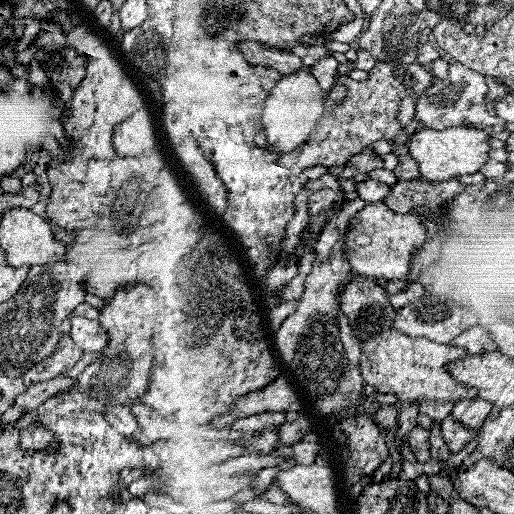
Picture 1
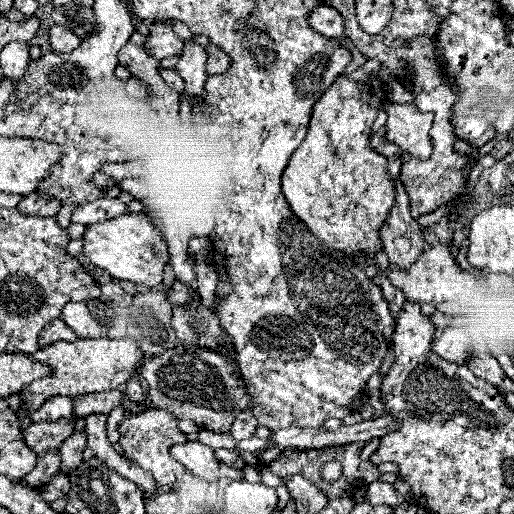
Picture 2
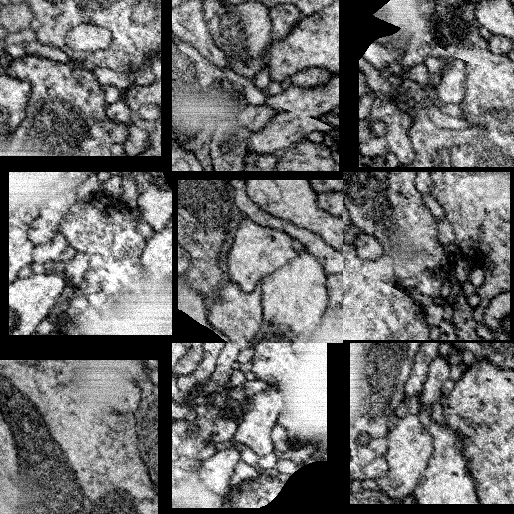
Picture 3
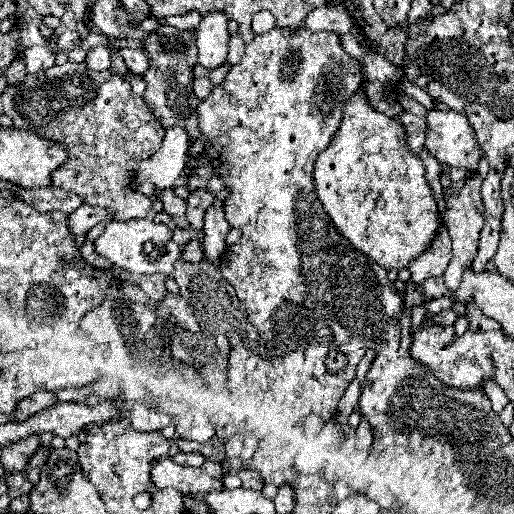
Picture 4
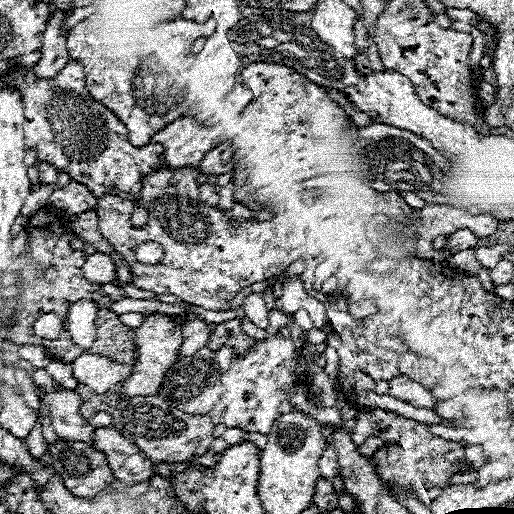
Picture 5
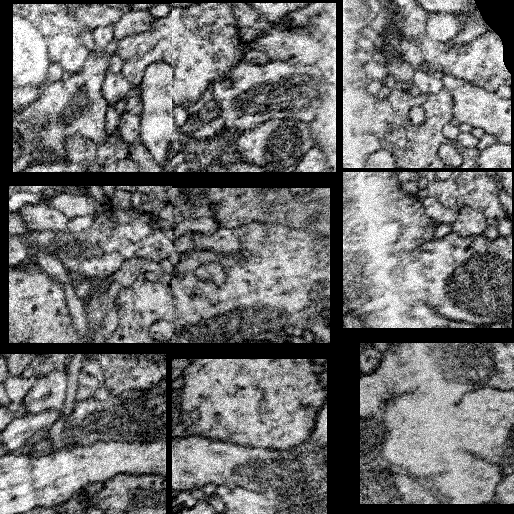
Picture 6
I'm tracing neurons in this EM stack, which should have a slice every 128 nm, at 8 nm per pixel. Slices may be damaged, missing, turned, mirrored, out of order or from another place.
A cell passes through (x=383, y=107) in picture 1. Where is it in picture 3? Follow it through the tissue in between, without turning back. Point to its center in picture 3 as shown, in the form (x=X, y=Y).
(x=492, y=205)

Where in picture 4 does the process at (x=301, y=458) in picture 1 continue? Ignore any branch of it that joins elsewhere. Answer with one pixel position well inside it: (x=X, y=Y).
(x=193, y=459)

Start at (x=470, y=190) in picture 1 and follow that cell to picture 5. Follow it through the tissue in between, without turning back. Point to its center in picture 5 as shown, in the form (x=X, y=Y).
(x=226, y=493)

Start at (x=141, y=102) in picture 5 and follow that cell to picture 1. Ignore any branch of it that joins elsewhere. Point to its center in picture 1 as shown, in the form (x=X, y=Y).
(x=89, y=335)

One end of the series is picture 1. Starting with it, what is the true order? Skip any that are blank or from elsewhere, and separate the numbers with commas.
1, 2, 4, 3, 6, 5

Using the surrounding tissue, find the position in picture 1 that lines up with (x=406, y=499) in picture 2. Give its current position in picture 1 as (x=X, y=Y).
(x=123, y=507)

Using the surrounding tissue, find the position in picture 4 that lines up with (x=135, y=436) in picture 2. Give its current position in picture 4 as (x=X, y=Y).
(x=106, y=438)

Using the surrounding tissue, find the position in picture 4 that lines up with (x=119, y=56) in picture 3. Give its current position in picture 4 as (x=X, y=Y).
(x=319, y=401)

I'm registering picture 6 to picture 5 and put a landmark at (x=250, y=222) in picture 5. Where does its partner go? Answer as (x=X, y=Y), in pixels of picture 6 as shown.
(x=285, y=322)

